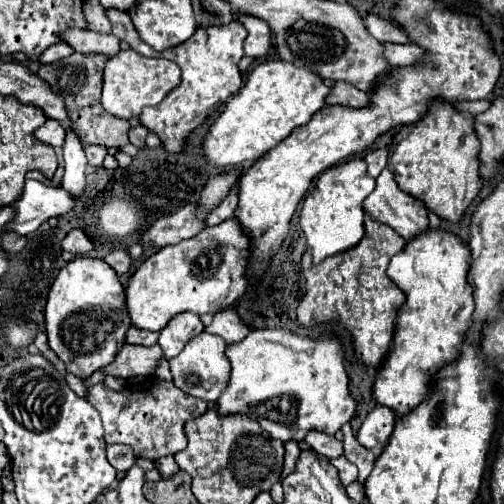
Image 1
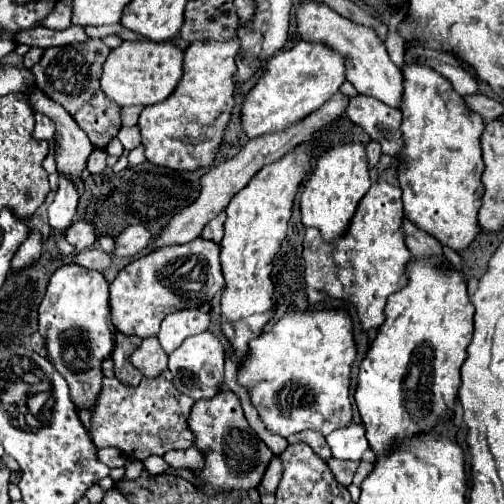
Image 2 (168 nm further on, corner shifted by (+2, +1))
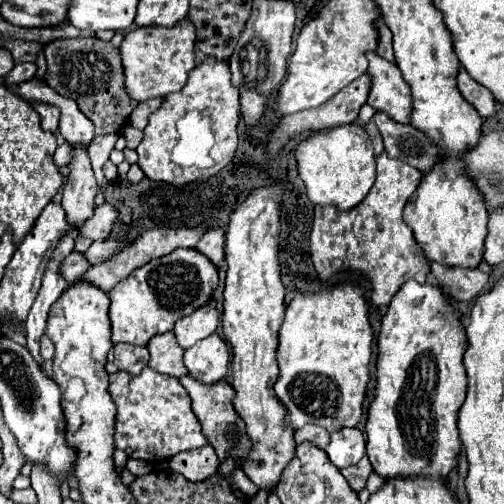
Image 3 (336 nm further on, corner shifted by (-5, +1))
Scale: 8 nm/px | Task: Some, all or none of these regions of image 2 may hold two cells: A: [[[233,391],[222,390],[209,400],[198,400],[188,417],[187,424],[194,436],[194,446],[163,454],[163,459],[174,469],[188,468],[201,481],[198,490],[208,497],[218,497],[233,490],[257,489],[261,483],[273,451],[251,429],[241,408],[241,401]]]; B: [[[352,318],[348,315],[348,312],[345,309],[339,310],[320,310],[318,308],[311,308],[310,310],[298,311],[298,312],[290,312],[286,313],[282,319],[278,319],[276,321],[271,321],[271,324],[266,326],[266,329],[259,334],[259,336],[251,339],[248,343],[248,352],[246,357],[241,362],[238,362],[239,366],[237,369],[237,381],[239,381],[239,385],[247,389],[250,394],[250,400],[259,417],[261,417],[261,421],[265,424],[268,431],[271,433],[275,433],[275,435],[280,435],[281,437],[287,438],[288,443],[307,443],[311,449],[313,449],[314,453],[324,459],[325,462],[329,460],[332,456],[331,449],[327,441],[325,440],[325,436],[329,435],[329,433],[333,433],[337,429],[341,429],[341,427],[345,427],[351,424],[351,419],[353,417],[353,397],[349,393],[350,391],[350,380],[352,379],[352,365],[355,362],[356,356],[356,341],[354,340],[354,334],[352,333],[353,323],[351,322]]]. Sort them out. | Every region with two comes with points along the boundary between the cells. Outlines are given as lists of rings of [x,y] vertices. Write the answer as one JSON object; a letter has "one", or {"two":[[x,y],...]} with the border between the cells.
{"A":{"two":[[194,445],[202,458],[196,471]]},"B":{"two":[[324,436],[317,430],[305,429],[285,437]]}}

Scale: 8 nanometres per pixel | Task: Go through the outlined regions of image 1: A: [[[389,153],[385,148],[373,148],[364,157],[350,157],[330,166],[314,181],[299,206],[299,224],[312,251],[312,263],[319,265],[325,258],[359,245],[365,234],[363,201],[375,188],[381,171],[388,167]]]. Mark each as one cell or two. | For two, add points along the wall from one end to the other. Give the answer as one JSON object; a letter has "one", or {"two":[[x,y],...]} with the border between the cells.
{"A":{"two":[[364,157],[366,171],[375,179]]}}

